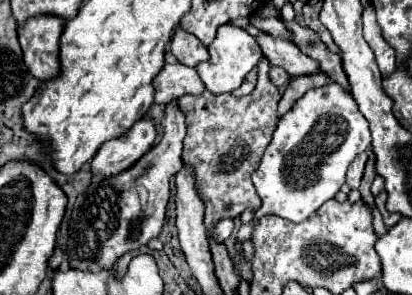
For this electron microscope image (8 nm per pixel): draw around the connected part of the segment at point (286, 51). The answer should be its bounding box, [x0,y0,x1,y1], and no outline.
[257,35,321,75]

